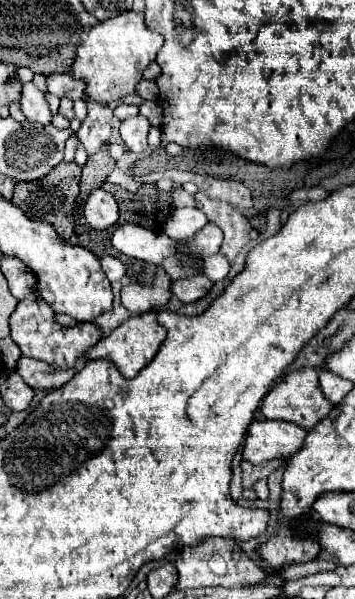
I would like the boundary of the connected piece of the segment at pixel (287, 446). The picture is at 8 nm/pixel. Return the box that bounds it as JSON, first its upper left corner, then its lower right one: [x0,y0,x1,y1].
[243,420,307,463]

